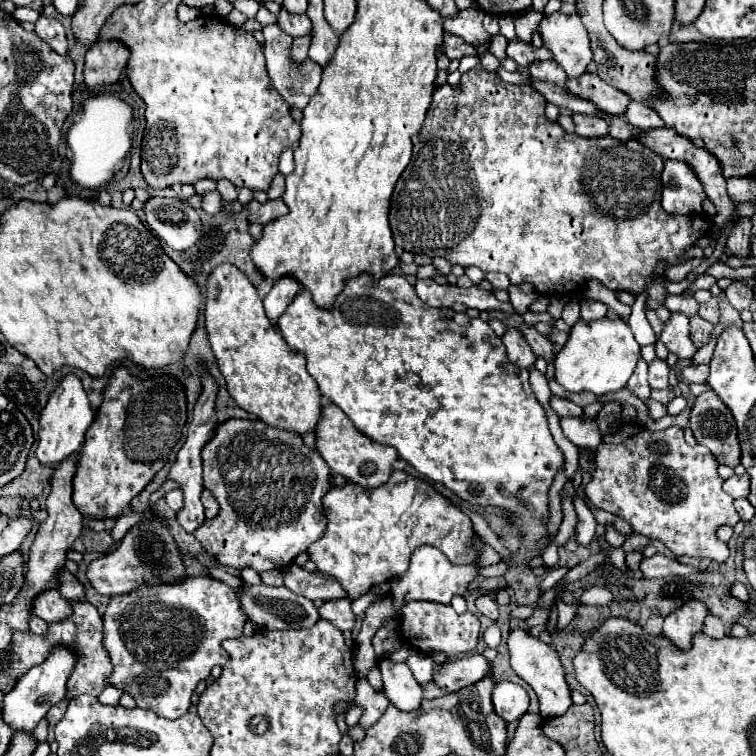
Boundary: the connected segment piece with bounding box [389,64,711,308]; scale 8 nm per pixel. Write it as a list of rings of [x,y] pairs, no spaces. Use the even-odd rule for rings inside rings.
[[[479,64],[465,72],[461,76],[461,86],[451,88],[449,84],[437,86],[433,92],[433,102],[431,108],[427,110],[427,118],[423,122],[423,128],[419,134],[413,136],[413,158],[401,178],[397,180],[393,198],[391,198],[391,212],[389,212],[389,222],[393,230],[393,240],[395,244],[411,254],[425,254],[429,258],[445,258],[453,266],[459,264],[463,268],[467,266],[477,266],[483,272],[503,272],[509,276],[511,284],[523,284],[529,282],[535,286],[539,294],[545,296],[561,296],[569,294],[575,288],[583,286],[585,280],[599,280],[603,286],[611,290],[627,290],[631,294],[641,294],[645,288],[649,288],[647,296],[647,308],[657,308],[663,304],[665,298],[665,288],[663,288],[663,278],[657,282],[651,282],[651,274],[655,270],[655,264],[659,260],[665,262],[665,268],[677,264],[677,256],[687,252],[701,234],[705,234],[711,226],[711,222],[705,216],[679,216],[679,214],[667,214],[659,202],[661,198],[661,172],[663,172],[663,158],[655,154],[651,148],[643,146],[637,140],[615,140],[611,136],[603,138],[581,138],[577,134],[565,132],[557,122],[547,120],[545,116],[545,98],[535,92],[527,84],[505,84],[499,80],[495,72],[483,70]]]

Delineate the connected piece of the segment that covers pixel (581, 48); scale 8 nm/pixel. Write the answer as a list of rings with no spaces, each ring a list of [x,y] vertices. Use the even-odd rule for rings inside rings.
[[[555,12],[551,16],[543,16],[539,34],[543,38],[543,46],[553,54],[555,64],[567,72],[567,78],[581,78],[593,60],[593,52],[579,14],[565,16]]]

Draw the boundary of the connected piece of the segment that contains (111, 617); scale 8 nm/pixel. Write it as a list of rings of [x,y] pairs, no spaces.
[[[189,576],[183,582],[143,584],[127,596],[111,596],[103,614],[103,648],[109,654],[113,672],[107,676],[109,686],[135,698],[137,706],[145,706],[163,718],[179,718],[189,712],[191,696],[199,682],[211,676],[213,666],[225,666],[231,658],[223,650],[221,642],[227,638],[239,638],[243,634],[245,616],[239,608],[237,592],[207,576]]]

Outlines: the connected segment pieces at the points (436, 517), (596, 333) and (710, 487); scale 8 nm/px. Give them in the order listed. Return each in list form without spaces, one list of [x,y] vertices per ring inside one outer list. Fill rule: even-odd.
[[[393,470],[387,484],[371,490],[353,482],[333,486],[323,496],[323,510],[327,516],[327,530],[321,540],[309,546],[309,554],[323,574],[331,574],[341,582],[349,600],[363,596],[373,584],[403,574],[409,568],[411,554],[425,544],[439,548],[449,562],[457,566],[477,564],[485,568],[501,560],[495,548],[481,544],[479,534],[465,512],[443,498],[427,482],[417,480],[403,470]],[[419,494],[433,494],[433,506],[413,506]]]
[[[603,316],[593,322],[579,320],[559,350],[555,360],[555,380],[569,392],[591,390],[597,396],[625,388],[639,360],[641,346],[635,342],[629,324],[623,318]]]
[[[621,424],[617,426],[617,432],[603,436],[601,446],[595,450],[595,466],[597,470],[593,480],[585,486],[585,492],[597,508],[621,516],[631,524],[633,532],[663,542],[677,556],[709,558],[715,562],[725,562],[729,558],[729,548],[725,542],[719,542],[715,530],[721,524],[735,526],[739,522],[733,498],[721,490],[723,478],[717,476],[717,460],[713,454],[709,454],[705,446],[685,444],[683,430],[679,426],[671,426],[661,432],[645,432],[635,424]]]

